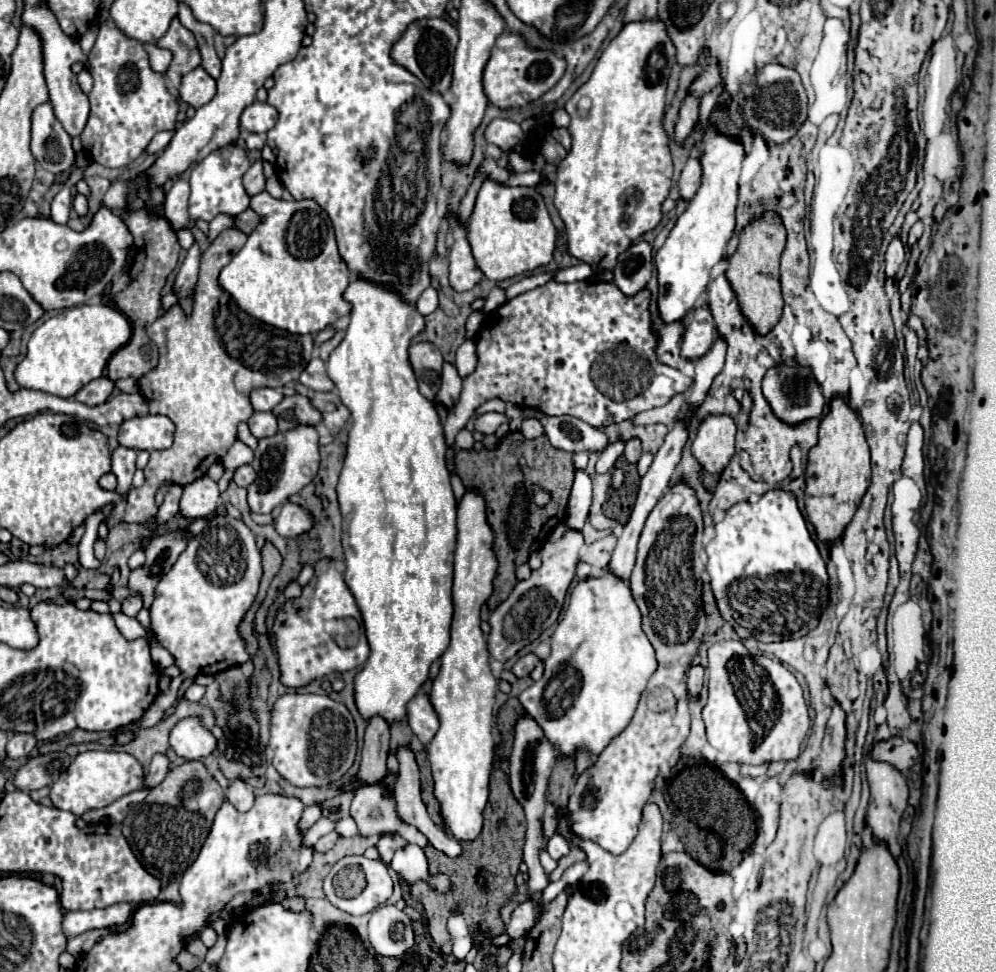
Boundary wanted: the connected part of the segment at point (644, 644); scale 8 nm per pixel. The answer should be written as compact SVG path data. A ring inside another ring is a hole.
M607 565L599 577L581 579L571 591L565 617L551 635L551 655L545 659L545 673L518 699L525 711L543 727L545 737L559 747L561 755L571 755L575 749L583 747L587 747L591 755L597 755L631 721L637 701L655 669L655 649L641 629L641 613L631 597L631 587L621 577L615 577Z

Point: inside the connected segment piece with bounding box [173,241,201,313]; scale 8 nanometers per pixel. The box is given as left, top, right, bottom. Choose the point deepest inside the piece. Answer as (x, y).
(187, 277)

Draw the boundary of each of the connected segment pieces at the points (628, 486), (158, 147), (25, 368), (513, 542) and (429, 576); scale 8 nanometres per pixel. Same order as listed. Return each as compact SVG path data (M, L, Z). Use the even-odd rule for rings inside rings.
M619 457L617 463L615 463L617 469L621 469L625 473L625 481L619 489L609 489L609 493L613 495L611 497L611 505L617 501L617 507L621 509L623 513L623 519L627 519L627 513L631 511L631 503L635 501L635 495L637 495L637 489L639 489L639 473L637 473L637 465L631 465L625 457ZM623 501L627 501L627 505L623 505ZM627 507L627 509L625 509Z
M171 129L171 131L159 131L159 133L151 139L151 143L149 143L149 147L147 147L147 153L155 155L155 153L163 151L163 149L167 147L167 143L171 141L173 133L175 133L175 129Z
M97 303L65 309L33 331L27 355L15 371L15 379L21 387L71 399L83 385L103 377L109 357L127 345L129 339L131 325L127 317L111 305Z
M541 435L531 441L503 439L493 451L459 449L455 453L455 465L465 487L477 487L479 491L483 491L487 503L487 521L495 531L495 553L499 559L499 569L493 581L493 595L487 599L487 609L493 611L513 591L517 583L517 565L527 563L529 555L539 549L541 533L547 531L549 535L549 529L555 529L559 523L563 523L575 473L571 465L571 455L551 447L547 437ZM535 485L551 495L551 501L543 509L535 505Z
M357 275L349 283L343 297L351 303L353 315L351 315L351 323L349 323L345 339L339 343L339 347L327 359L327 373L337 387L341 403L351 411L351 417L353 417L353 427L349 429L349 441L347 441L347 455L345 455L343 469L339 475L337 497L339 497L339 505L341 505L341 517L343 517L343 551L345 551L345 567L347 567L345 583L351 589L351 593L361 609L365 633L367 633L369 647L371 647L371 655L369 655L363 671L359 671L355 677L355 701L365 719L369 719L373 715L381 715L383 719L393 723L393 721L399 721L405 717L405 705L411 697L417 695L419 687L427 679L429 665L435 659L439 659L441 653L449 645L449 625L451 625L451 613L453 613L451 583L453 583L453 553L455 553L455 537L457 537L457 525L455 525L457 501L455 501L455 495L453 495L453 489L449 483L449 469L445 463L447 447L445 447L445 437L443 437L443 427L441 427L439 415L437 415L433 403L429 403L419 393L413 369L407 359L407 349L409 349L413 337L425 329L425 317L417 311L415 303L407 303L403 297L399 297L399 293L387 289L387 285L367 281L361 275Z

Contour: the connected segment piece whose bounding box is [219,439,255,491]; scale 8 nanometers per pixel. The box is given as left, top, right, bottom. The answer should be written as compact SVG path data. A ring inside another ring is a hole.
M235 441L233 445L231 445L231 449L227 451L227 455L221 459L221 463L223 463L223 467L225 467L225 475L219 479L219 489L221 491L225 491L227 489L227 483L229 483L229 479L231 479L231 475L233 475L233 471L237 469L237 467L241 467L241 465L247 465L247 463L251 463L253 461L253 449L249 449L243 441Z

